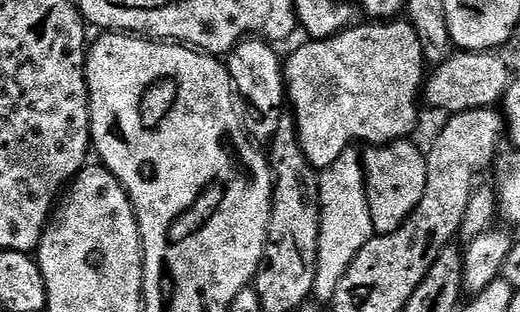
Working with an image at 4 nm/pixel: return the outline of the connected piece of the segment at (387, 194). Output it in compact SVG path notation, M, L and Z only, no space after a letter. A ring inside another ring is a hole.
M411 141L371 145L362 152L363 177L367 181L369 217L373 217L375 235L392 235L417 209L425 193L427 156Z

